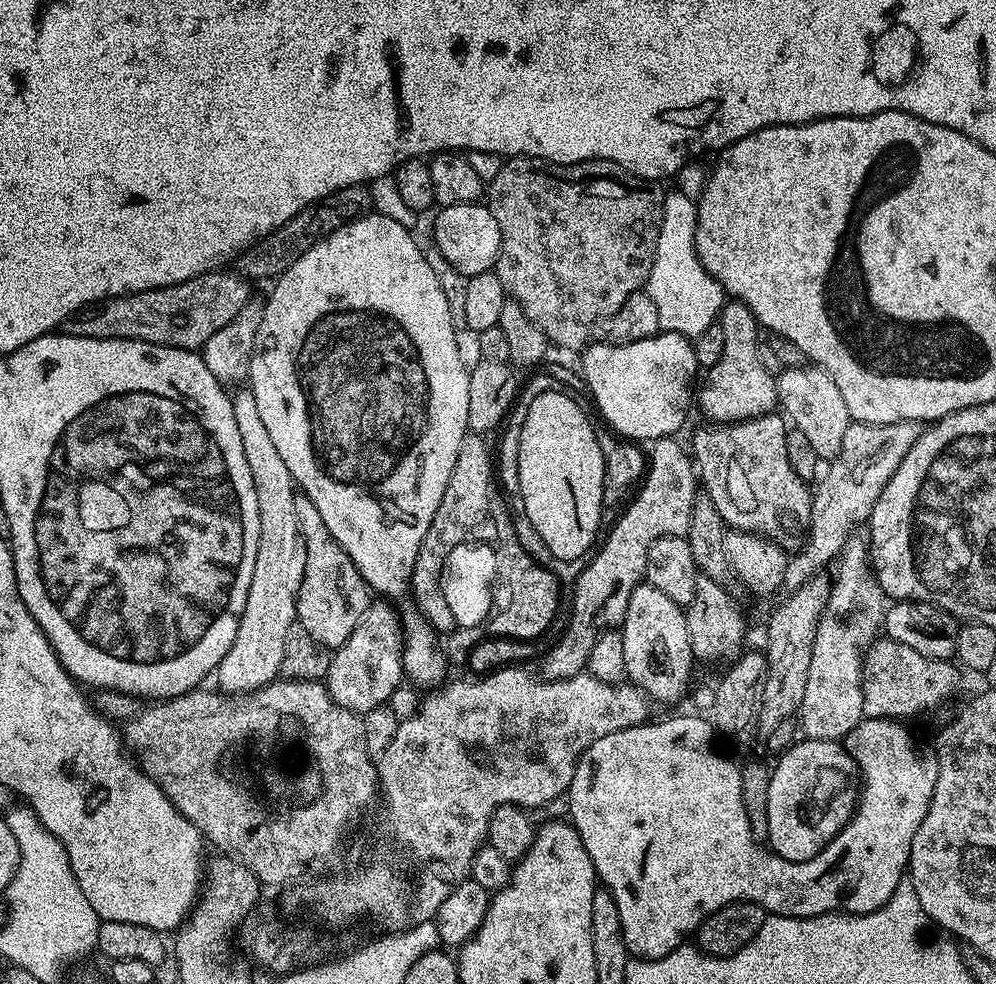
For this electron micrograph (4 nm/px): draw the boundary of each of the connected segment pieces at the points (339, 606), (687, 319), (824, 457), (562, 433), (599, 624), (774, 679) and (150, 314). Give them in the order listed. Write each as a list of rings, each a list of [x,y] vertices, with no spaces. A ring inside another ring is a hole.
[[[297,495],[294,514],[298,514],[300,534],[306,546],[306,566],[302,586],[296,595],[296,618],[306,634],[323,648],[335,650],[343,646],[346,638],[354,634],[354,626],[366,614],[370,603],[370,589],[362,574],[342,546],[326,530],[326,521],[318,514],[318,506],[306,495]]]
[[[677,190],[665,195],[660,233],[646,291],[654,298],[661,329],[679,336],[695,338],[717,323],[720,309],[726,303],[726,293],[720,283],[702,266],[696,253],[697,201]]]
[[[819,366],[784,368],[781,373],[776,376],[776,398],[779,407],[784,407],[783,415],[794,427],[802,430],[802,434],[806,434],[806,439],[814,446],[821,461],[832,461],[838,450],[842,450],[842,437],[846,435],[850,423],[846,401],[838,386],[834,386],[834,378],[827,376]]]
[[[561,390],[538,394],[538,398],[530,402],[530,410],[526,410],[526,422],[520,424],[518,438],[518,499],[524,507],[524,516],[529,526],[536,531],[537,538],[548,547],[549,554],[556,560],[576,560],[584,555],[587,557],[597,543],[600,512],[605,511],[604,459],[598,446],[596,428],[566,392]]]
[[[665,438],[651,445],[650,463],[638,491],[631,497],[627,507],[619,513],[620,521],[609,530],[608,541],[604,545],[599,545],[600,553],[598,548],[595,555],[587,561],[589,564],[581,570],[580,577],[576,580],[576,593],[572,596],[572,617],[568,620],[568,629],[558,636],[552,649],[542,658],[543,675],[547,679],[565,680],[571,676],[581,675],[587,669],[590,650],[594,650],[594,642],[600,633],[623,625],[630,594],[636,589],[637,584],[645,579],[646,554],[650,554],[650,546],[654,546],[654,542],[663,536],[687,537],[690,514],[698,495],[698,473],[694,467],[693,457],[686,451],[685,445],[683,448],[678,441],[676,438]]]
[[[823,575],[815,576],[798,590],[788,592],[768,620],[768,673],[758,713],[761,737],[766,738],[781,722],[792,720],[802,706],[802,698],[806,695],[806,674],[810,674],[810,654],[822,610],[828,601],[830,584],[828,580],[820,584],[823,578]]]
[[[217,270],[190,278],[181,284],[129,292],[103,302],[85,306],[64,321],[62,328],[69,336],[99,340],[141,340],[167,348],[203,349],[210,334],[234,320],[250,299],[249,281],[232,270]]]

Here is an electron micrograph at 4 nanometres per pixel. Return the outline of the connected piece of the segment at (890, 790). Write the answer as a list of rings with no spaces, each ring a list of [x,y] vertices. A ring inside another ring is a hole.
[[[672,716],[669,720],[660,720],[657,724],[645,722],[618,730],[614,734],[606,734],[606,738],[598,738],[594,746],[580,757],[576,764],[576,773],[572,784],[568,787],[570,823],[579,832],[582,846],[586,846],[586,854],[590,854],[590,862],[594,866],[599,883],[607,888],[618,906],[618,918],[622,922],[622,934],[626,938],[626,946],[633,957],[642,960],[660,960],[680,947],[695,933],[709,912],[718,910],[727,904],[739,900],[749,900],[773,916],[793,916],[794,918],[814,918],[825,916],[828,912],[847,912],[853,916],[861,916],[867,912],[878,910],[894,894],[894,890],[905,879],[908,872],[908,859],[914,842],[914,834],[918,834],[918,826],[922,826],[922,818],[926,818],[926,810],[930,810],[930,798],[934,794],[934,782],[938,782],[938,762],[936,753],[928,748],[907,728],[907,723],[895,720],[861,720],[846,738],[846,751],[856,764],[858,773],[858,799],[856,810],[851,820],[840,829],[827,846],[814,858],[806,862],[794,862],[781,856],[770,854],[769,849],[750,830],[750,818],[746,818],[746,806],[742,806],[742,782],[740,768],[732,765],[722,753],[716,752],[712,745],[714,728],[707,719],[700,716]]]

